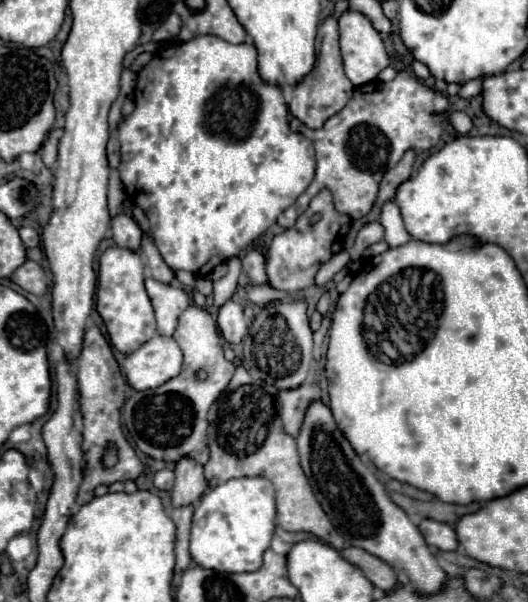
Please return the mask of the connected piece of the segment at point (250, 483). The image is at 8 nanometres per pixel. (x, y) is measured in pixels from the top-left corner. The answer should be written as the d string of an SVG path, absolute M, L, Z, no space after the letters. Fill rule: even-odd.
M264 477L230 479L206 495L194 509L190 555L196 565L218 573L256 571L274 535L274 487Z

